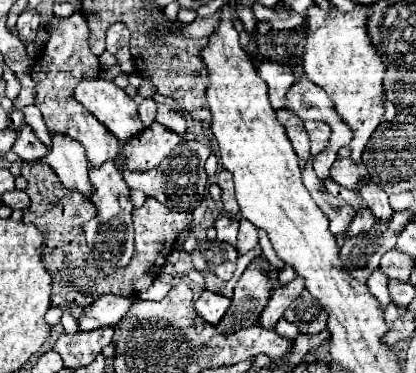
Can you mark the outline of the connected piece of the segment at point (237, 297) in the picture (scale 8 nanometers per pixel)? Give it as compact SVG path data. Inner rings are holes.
M248 265L234 287L232 305L226 311L226 317L218 325L218 333L234 333L236 329L246 329L258 323L262 309L270 299L274 283L262 273L260 267Z

